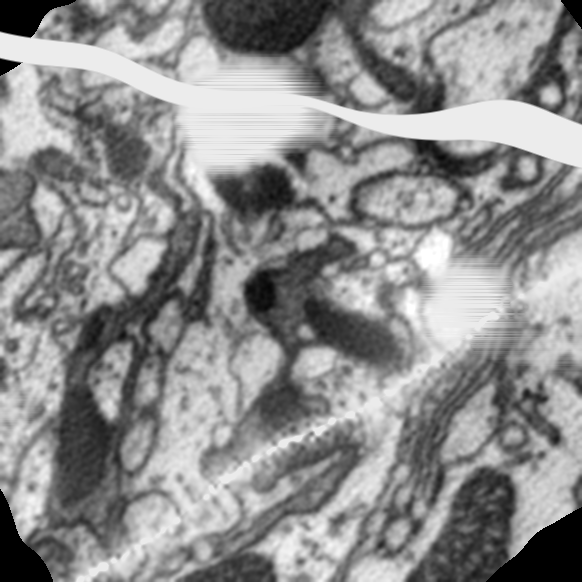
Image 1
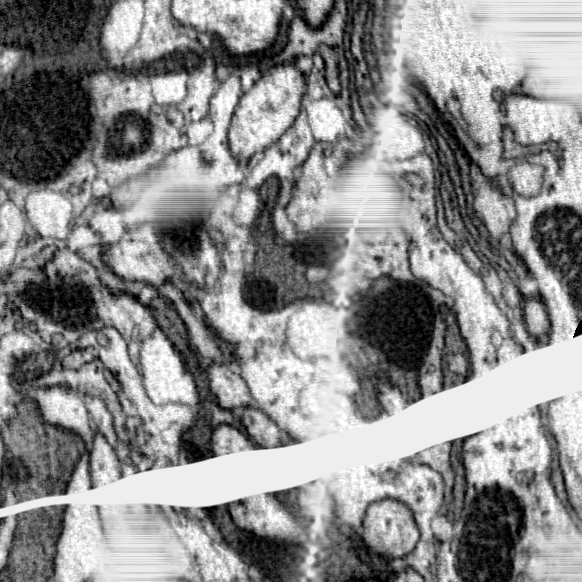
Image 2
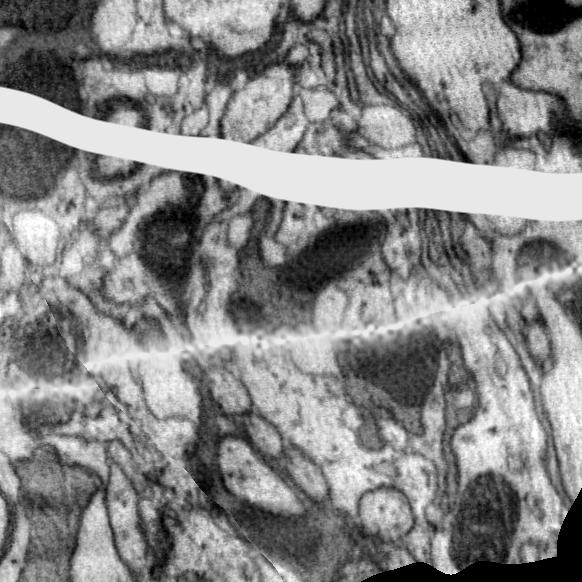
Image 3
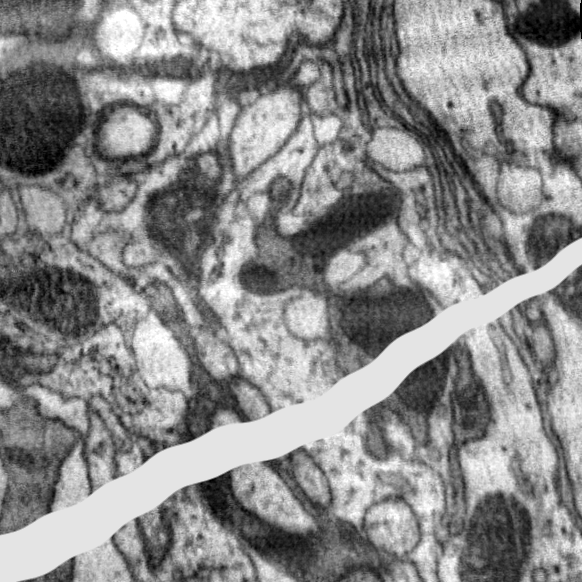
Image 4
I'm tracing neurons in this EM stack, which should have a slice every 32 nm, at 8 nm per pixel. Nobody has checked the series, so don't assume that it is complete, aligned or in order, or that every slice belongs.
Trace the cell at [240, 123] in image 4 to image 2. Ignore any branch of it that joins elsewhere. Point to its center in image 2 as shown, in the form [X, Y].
[270, 107]

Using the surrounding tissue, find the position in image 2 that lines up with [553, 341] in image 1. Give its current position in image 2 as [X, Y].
[475, 89]

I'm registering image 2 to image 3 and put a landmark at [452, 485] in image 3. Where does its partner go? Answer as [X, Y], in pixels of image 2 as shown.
[458, 497]

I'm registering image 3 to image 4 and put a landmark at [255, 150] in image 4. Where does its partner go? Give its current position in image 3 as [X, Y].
[245, 131]

